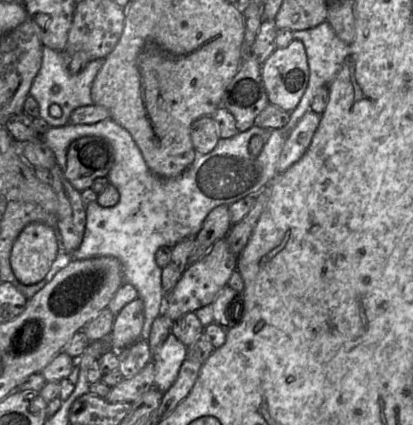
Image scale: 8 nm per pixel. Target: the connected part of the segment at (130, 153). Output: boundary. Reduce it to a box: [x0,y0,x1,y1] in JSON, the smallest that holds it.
[41,20,349,341]

